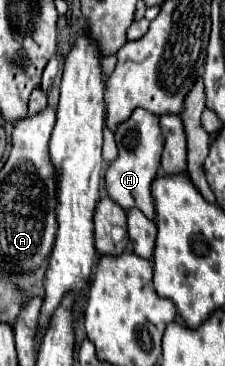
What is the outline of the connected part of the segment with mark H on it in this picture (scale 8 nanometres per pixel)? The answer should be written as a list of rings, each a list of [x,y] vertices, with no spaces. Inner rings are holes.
[[[135,109],[131,113],[131,117],[125,119],[123,123],[119,123],[119,129],[115,129],[115,141],[117,141],[119,155],[115,161],[111,161],[107,165],[107,171],[105,171],[107,195],[115,203],[119,203],[119,207],[123,207],[125,211],[139,209],[139,211],[143,211],[143,215],[147,215],[147,219],[155,219],[151,181],[155,179],[155,175],[159,171],[159,155],[163,149],[163,135],[159,129],[159,117],[149,111]]]

